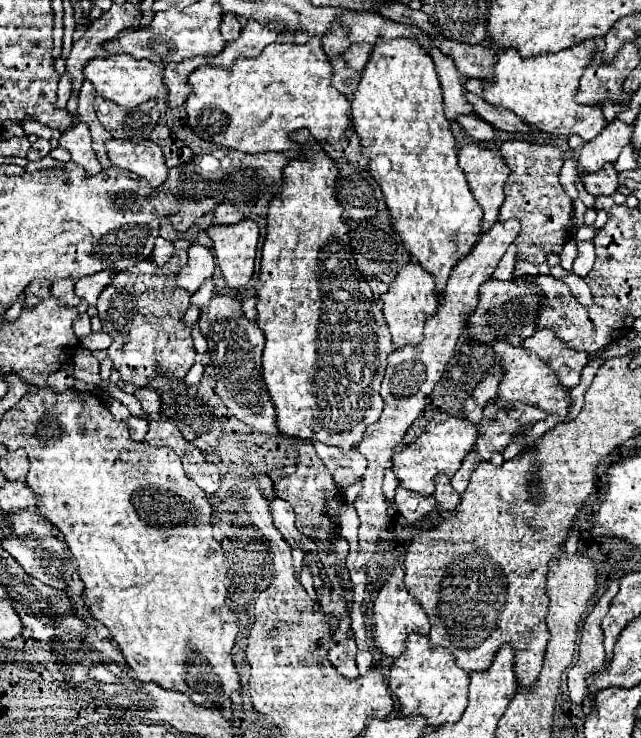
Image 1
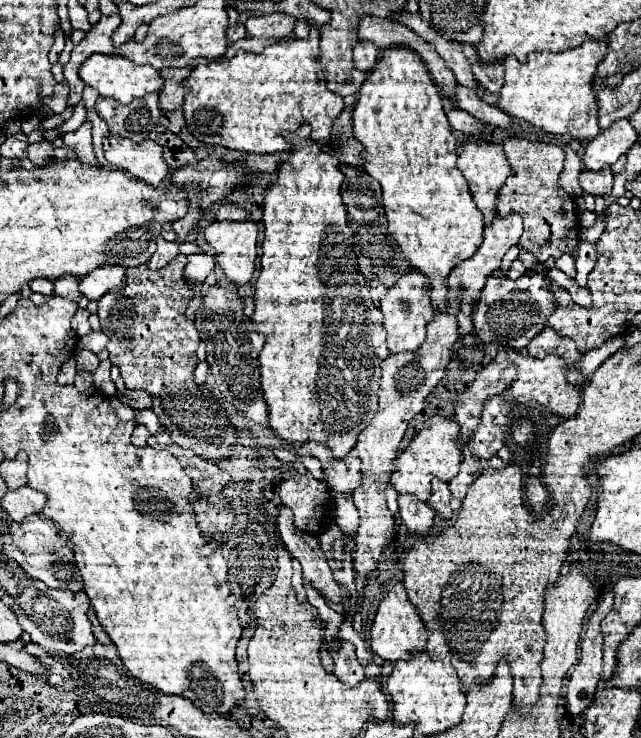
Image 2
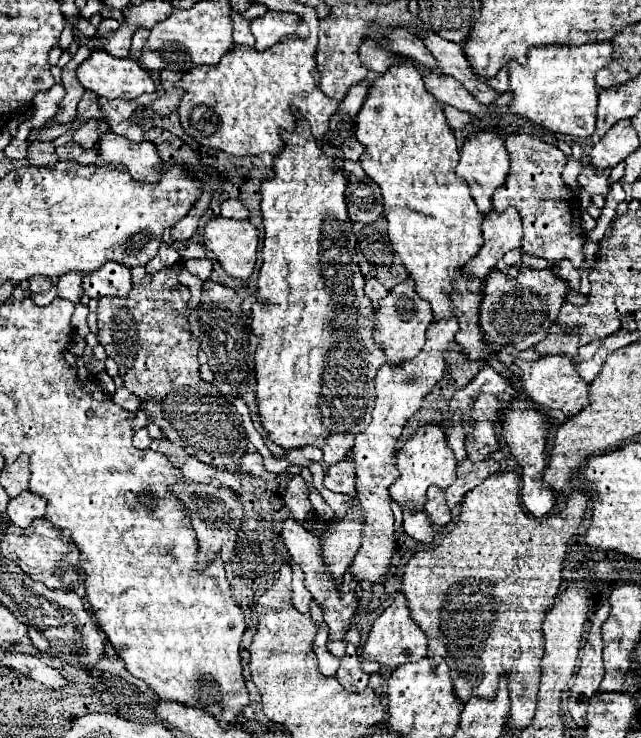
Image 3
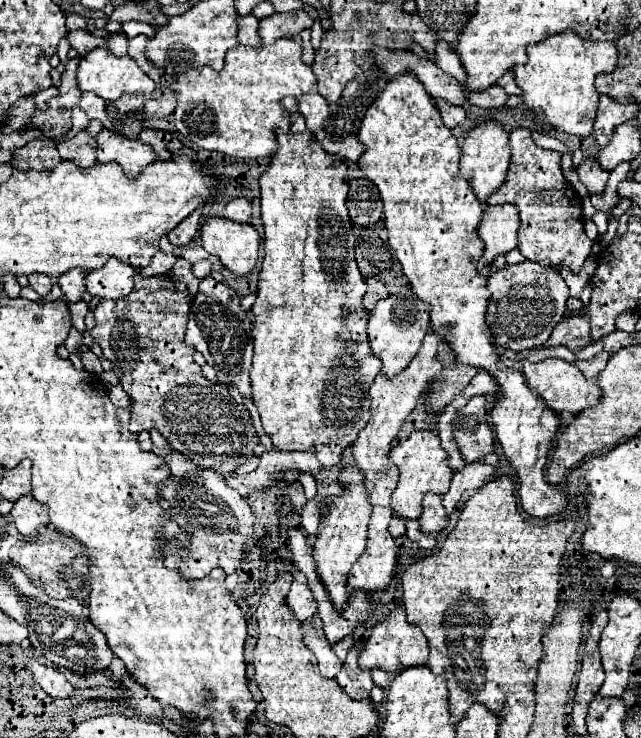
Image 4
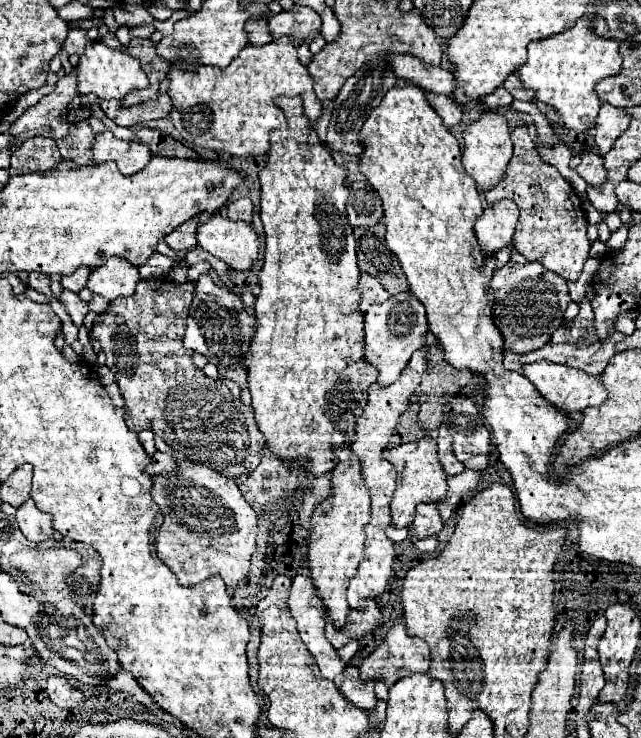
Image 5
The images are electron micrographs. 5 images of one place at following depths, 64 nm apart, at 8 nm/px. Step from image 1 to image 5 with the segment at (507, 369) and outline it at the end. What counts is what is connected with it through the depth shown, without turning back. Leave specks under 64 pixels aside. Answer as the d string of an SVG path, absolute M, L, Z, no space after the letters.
M538 360L534 364L522 366L522 374L536 386L536 390L548 402L552 402L562 412L578 412L578 410L584 410L588 406L598 406L608 396L600 376L590 376L584 370L570 368L570 366L564 366L564 364L554 364L554 362L548 362L548 360Z

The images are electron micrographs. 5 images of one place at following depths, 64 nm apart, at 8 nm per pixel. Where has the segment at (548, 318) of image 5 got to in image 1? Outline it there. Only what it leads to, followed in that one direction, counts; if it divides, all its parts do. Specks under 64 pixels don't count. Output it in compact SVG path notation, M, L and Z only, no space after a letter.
M524 278L510 282L488 280L482 284L478 308L468 320L468 332L476 342L482 344L504 340L512 346L522 346L522 342L536 332L536 318L542 304L544 304L544 292L536 282L528 282Z

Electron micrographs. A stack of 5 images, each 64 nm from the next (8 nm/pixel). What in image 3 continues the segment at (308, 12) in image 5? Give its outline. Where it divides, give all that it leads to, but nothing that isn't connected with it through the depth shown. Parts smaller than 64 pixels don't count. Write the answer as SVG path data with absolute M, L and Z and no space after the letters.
M268 10L262 18L252 20L252 34L256 38L256 50L266 50L276 42L294 36L296 26L302 22L298 14L282 14Z

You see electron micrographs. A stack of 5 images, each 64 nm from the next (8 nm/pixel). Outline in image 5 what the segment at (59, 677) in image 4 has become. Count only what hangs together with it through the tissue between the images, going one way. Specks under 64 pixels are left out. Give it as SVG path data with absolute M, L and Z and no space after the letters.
M48 678L48 698L62 710L76 710L86 698L80 688L74 688L66 678Z

